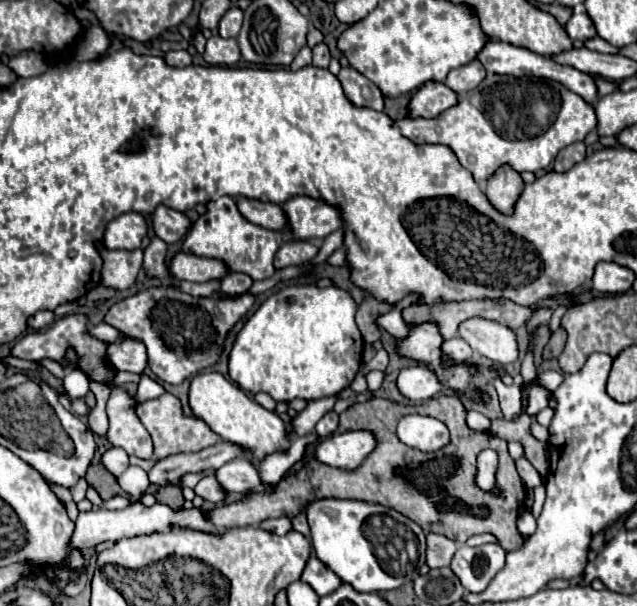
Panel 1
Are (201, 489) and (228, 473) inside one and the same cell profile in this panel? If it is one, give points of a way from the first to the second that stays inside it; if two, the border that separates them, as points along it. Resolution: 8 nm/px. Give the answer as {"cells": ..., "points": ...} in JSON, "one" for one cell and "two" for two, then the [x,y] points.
{"cells":"two","points":[[214,476],[214,479],[217,479],[217,482],[221,485],[221,488],[223,488],[223,490],[226,490],[226,493]]}

